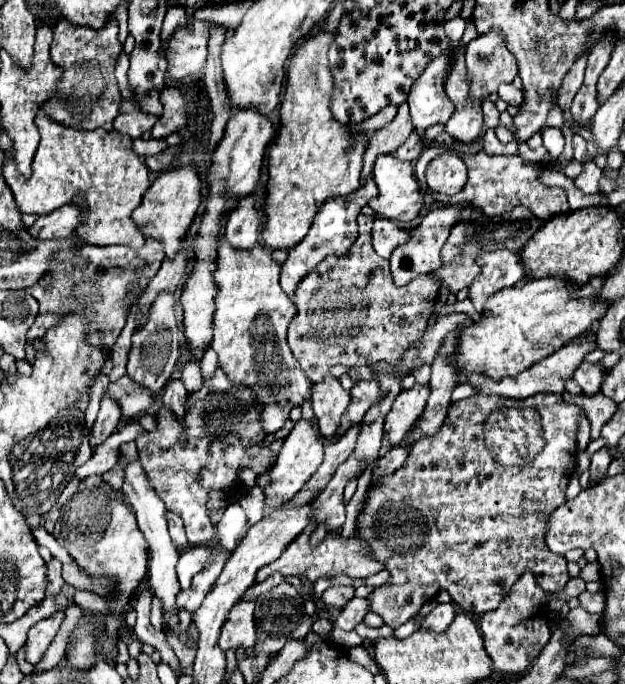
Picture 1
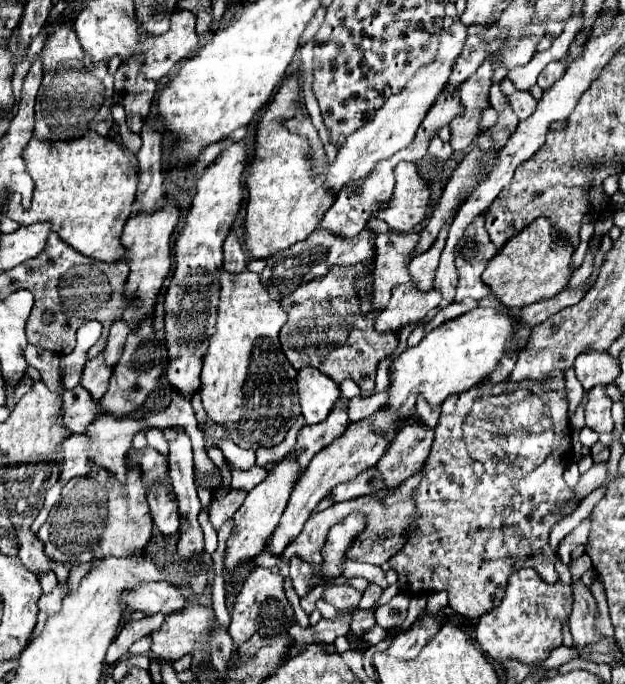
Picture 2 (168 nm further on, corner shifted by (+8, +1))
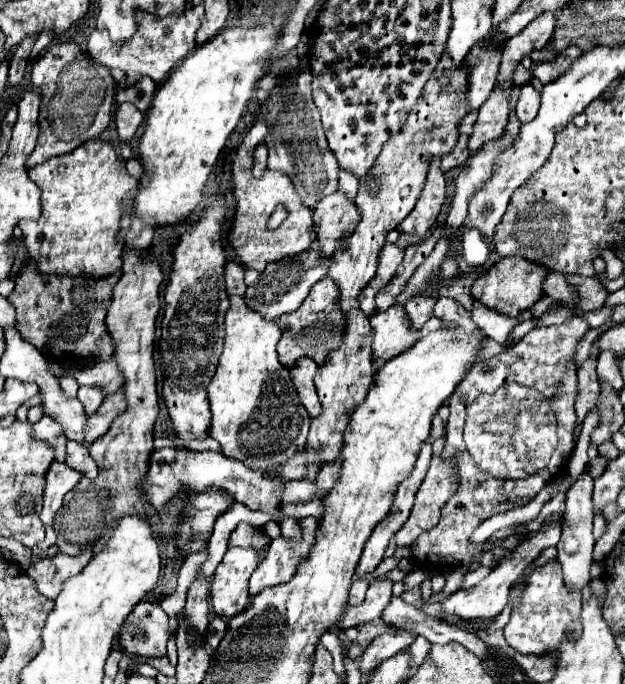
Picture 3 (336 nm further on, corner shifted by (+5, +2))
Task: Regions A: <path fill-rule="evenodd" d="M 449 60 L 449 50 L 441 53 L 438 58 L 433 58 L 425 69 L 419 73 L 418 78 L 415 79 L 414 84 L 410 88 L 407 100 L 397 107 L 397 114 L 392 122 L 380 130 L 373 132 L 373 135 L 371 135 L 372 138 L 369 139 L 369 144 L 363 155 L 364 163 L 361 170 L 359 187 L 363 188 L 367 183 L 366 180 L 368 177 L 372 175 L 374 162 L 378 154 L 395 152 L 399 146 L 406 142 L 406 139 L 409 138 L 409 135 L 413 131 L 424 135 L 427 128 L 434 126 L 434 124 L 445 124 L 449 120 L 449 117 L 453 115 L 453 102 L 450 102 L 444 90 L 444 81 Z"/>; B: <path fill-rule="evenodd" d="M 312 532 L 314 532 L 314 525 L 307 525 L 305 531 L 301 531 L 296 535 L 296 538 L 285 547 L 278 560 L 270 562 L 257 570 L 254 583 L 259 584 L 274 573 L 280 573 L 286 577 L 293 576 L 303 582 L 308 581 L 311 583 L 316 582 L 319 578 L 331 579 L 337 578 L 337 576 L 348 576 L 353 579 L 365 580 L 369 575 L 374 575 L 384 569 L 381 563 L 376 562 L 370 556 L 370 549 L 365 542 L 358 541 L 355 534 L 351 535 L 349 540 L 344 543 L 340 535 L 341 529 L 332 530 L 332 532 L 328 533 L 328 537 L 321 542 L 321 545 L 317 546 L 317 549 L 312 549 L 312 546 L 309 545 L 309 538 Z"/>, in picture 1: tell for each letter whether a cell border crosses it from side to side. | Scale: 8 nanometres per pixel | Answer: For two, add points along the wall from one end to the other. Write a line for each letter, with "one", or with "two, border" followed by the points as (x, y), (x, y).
A: two, border (404, 101), (408, 104), (409, 117), (414, 131)
B: one

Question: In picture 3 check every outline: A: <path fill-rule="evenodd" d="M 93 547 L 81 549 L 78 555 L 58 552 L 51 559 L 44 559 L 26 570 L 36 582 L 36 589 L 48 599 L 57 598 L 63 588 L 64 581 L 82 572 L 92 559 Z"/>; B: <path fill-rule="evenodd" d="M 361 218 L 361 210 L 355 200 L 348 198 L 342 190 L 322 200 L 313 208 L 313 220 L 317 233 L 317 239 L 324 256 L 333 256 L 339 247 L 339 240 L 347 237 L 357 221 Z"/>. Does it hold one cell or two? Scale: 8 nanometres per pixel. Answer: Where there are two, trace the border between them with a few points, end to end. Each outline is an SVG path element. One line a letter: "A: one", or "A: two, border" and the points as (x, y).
A: one
B: one

